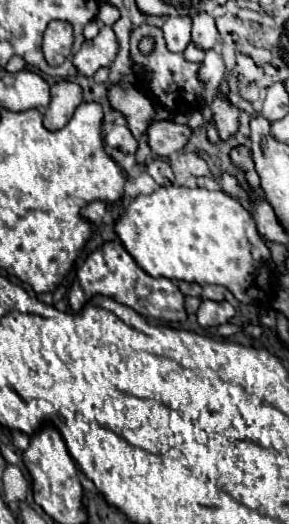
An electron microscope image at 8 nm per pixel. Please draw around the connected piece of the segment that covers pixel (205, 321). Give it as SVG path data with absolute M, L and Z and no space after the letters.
M202 299L198 309L198 323L202 327L214 327L230 321L234 317L234 307L228 301L208 301Z

